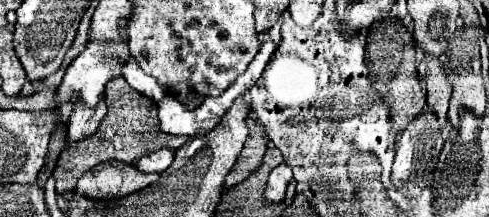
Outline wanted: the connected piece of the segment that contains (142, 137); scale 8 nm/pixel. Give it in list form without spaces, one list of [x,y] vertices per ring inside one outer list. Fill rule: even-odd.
[[[126,79],[110,81],[106,85],[104,99],[106,99],[106,105],[108,105],[108,115],[100,123],[98,131],[92,137],[88,137],[84,141],[78,141],[76,145],[72,145],[70,149],[60,153],[58,167],[54,169],[56,193],[74,191],[78,177],[82,173],[90,171],[94,165],[98,165],[102,161],[116,159],[116,161],[124,161],[124,163],[132,163],[134,165],[144,155],[150,155],[150,153],[160,151],[164,147],[170,149],[170,151],[176,151],[188,141],[188,137],[174,137],[174,135],[164,133],[160,129],[160,123],[158,123],[158,107],[156,107],[156,103],[152,99],[148,99],[146,95],[134,91],[126,83]]]

